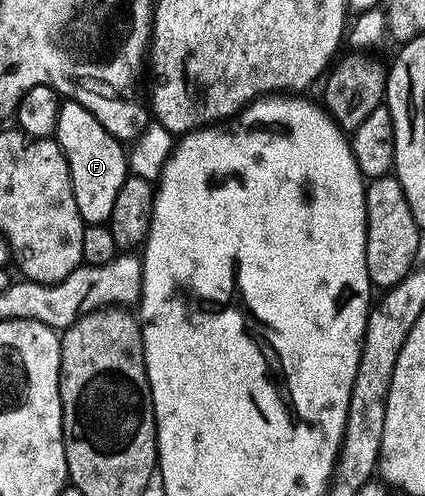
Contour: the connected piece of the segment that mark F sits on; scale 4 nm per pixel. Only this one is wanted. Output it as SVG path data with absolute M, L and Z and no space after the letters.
M69 100L62 102L58 113L56 141L68 160L72 196L76 196L76 208L80 208L82 221L92 226L109 223L120 184L124 184L128 176L128 154L123 143L113 138L88 108Z

